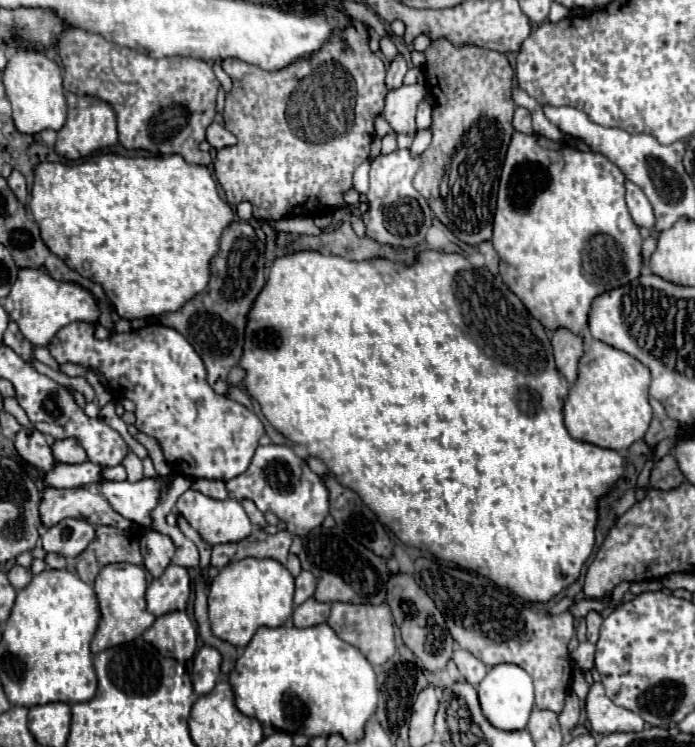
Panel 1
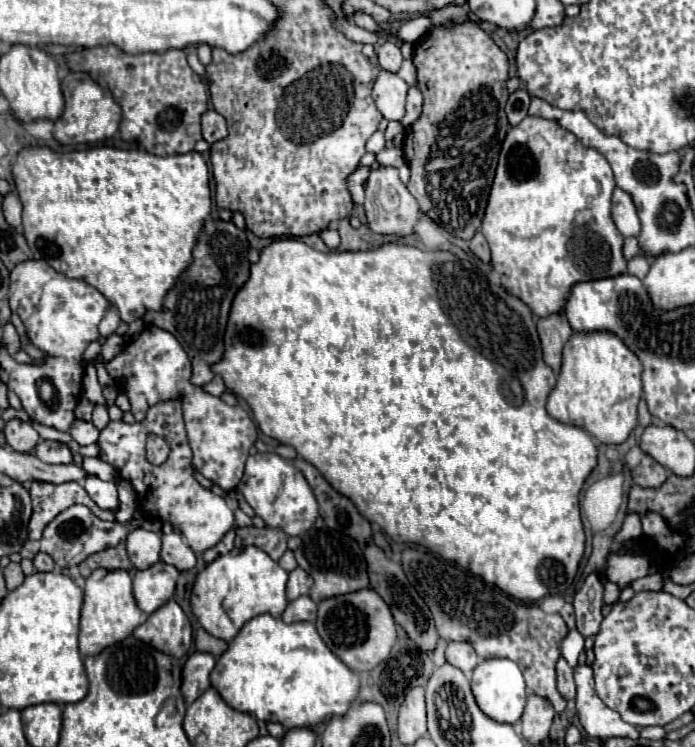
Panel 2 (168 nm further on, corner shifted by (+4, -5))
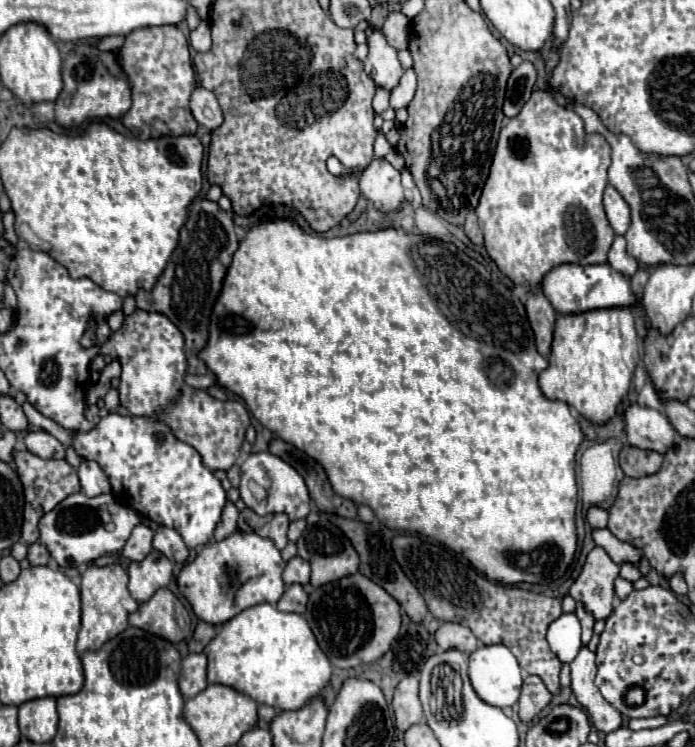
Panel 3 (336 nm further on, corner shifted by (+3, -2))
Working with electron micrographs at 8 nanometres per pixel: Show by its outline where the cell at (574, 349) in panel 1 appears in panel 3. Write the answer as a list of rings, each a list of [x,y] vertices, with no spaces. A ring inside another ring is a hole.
[[[541,291],[529,295],[525,309],[527,309],[529,323],[533,327],[533,333],[535,333],[537,351],[543,357],[549,357],[551,355],[551,343],[553,343],[553,329],[555,329],[555,321],[557,321],[557,315],[555,315],[557,311],[553,309],[549,299]]]

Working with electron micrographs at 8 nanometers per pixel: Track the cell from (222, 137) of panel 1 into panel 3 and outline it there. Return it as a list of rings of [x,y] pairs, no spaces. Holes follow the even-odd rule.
[[[197,87],[191,95],[191,111],[199,125],[207,127],[209,131],[217,129],[223,123],[223,113],[215,95],[203,87]]]

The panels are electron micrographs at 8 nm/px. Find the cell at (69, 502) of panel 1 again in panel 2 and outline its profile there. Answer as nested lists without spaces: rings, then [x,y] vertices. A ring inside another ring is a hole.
[[[32,482],[30,484],[30,496],[32,496],[32,518],[28,524],[30,540],[40,540],[46,524],[66,510],[72,504],[84,504],[92,512],[96,512],[102,520],[114,520],[114,514],[110,510],[100,510],[78,482],[64,482],[64,484],[50,484],[50,482]]]

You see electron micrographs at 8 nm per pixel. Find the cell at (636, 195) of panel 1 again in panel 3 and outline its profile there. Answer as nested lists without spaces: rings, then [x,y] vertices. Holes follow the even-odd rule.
[[[607,185],[605,193],[603,193],[603,205],[605,205],[605,213],[607,213],[607,219],[613,227],[613,231],[617,235],[625,235],[631,225],[631,209],[615,187]]]

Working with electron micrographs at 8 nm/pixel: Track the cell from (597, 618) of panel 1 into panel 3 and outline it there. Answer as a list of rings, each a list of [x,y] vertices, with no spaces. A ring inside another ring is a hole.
[[[595,547],[587,555],[585,567],[571,585],[569,595],[577,603],[583,603],[585,611],[597,621],[607,619],[613,611],[613,583],[617,575],[619,565],[615,565],[601,547]]]

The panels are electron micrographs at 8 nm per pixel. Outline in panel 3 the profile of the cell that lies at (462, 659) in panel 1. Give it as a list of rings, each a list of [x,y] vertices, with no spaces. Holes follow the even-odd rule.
[[[441,623],[441,627],[435,633],[435,641],[441,651],[457,649],[467,655],[479,647],[479,641],[475,639],[475,635],[459,623]]]

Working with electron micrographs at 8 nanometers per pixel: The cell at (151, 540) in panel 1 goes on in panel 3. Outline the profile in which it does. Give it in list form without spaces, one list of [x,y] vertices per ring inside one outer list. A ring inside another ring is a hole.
[[[141,523],[133,529],[121,555],[131,561],[143,561],[151,551],[153,551],[153,531]]]

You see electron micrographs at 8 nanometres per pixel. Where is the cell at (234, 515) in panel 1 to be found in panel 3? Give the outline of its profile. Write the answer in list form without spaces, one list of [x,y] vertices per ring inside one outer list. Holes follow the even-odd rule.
[[[109,413],[91,431],[77,433],[75,441],[73,441],[73,449],[83,459],[93,459],[95,463],[99,463],[103,467],[105,475],[111,481],[113,495],[121,503],[127,503],[129,507],[139,511],[143,517],[149,517],[151,521],[155,521],[159,525],[175,529],[183,537],[183,541],[189,549],[207,545],[211,541],[213,531],[221,519],[223,507],[227,503],[225,489],[221,487],[219,479],[207,467],[203,467],[199,453],[191,445],[179,441],[167,423],[155,421],[151,417],[135,417],[135,415],[123,417],[119,413]],[[155,433],[161,433],[165,439],[157,441]]]

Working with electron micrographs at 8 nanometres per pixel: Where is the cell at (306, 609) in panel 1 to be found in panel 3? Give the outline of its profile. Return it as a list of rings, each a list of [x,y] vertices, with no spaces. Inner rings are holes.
[[[287,587],[283,597],[277,603],[277,609],[285,613],[305,613],[307,601],[309,601],[309,595],[303,587]]]

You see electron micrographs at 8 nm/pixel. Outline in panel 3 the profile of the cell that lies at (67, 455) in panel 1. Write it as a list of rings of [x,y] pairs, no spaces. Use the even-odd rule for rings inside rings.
[[[29,431],[25,437],[25,447],[43,459],[65,459],[65,447],[47,431]]]

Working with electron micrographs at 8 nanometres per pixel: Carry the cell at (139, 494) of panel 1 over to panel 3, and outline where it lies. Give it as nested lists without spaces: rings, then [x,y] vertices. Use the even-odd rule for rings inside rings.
[[[83,461],[79,467],[79,479],[81,479],[81,491],[87,497],[97,497],[103,493],[111,493],[111,485],[107,475],[97,463]]]

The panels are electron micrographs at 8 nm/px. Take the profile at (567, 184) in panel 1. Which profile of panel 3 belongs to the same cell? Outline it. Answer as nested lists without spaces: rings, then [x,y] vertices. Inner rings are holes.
[[[535,91],[521,113],[507,121],[499,135],[489,179],[483,187],[479,207],[475,209],[485,235],[485,249],[499,271],[515,285],[529,283],[541,289],[545,275],[565,263],[599,265],[607,263],[607,253],[615,239],[605,209],[603,191],[607,187],[607,169],[611,165],[611,147],[603,135],[587,135],[583,121],[571,109],[557,105],[549,91]]]

